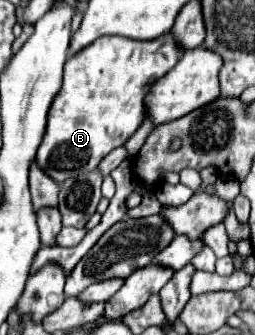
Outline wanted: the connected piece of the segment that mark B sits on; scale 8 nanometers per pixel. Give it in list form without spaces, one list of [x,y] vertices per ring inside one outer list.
[[[166,32],[166,36],[154,40],[126,40],[122,36],[102,36],[88,48],[82,48],[82,52],[72,54],[64,66],[62,88],[56,94],[48,112],[46,134],[36,154],[38,166],[42,166],[42,170],[58,184],[62,184],[62,180],[66,178],[74,178],[76,168],[84,174],[96,170],[100,160],[114,148],[122,146],[146,120],[146,94],[158,78],[162,78],[176,66],[182,52],[184,50],[178,46],[178,40],[174,40],[174,34]]]

